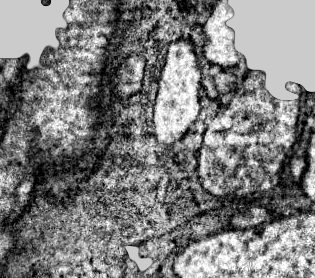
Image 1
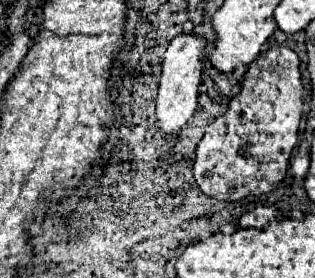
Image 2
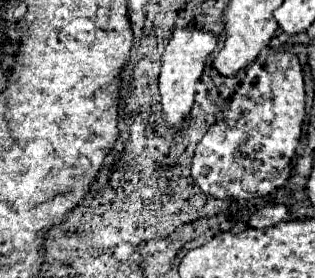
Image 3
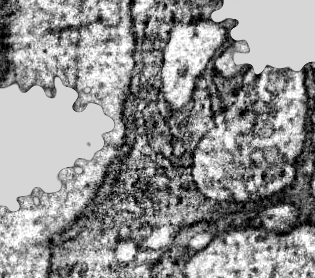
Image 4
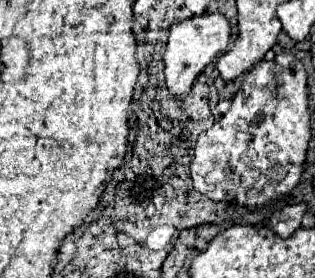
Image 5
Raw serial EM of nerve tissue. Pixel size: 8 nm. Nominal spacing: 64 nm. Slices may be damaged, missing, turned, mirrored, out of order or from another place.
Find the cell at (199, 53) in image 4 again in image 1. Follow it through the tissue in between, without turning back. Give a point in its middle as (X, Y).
(177, 108)

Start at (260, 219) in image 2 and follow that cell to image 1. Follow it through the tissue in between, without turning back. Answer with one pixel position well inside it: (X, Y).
(252, 217)

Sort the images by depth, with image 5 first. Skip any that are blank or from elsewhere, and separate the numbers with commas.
5, 4, 3, 2, 1

